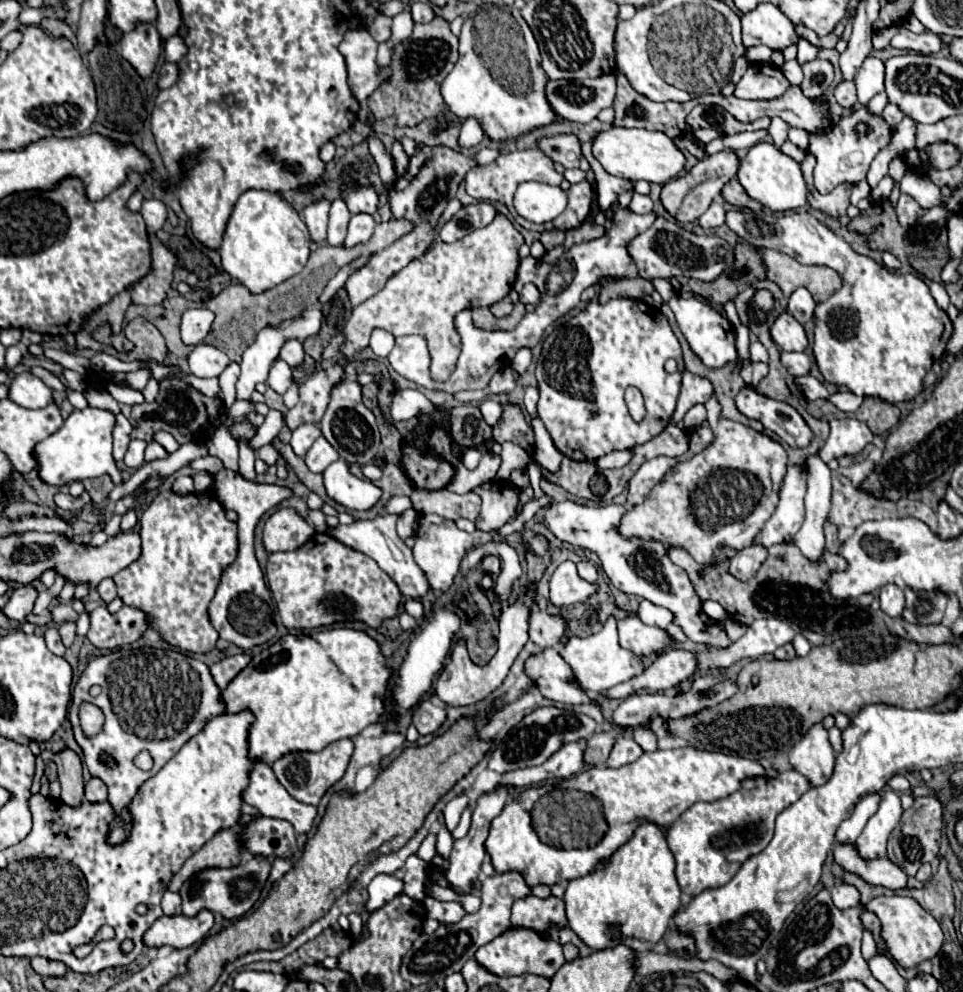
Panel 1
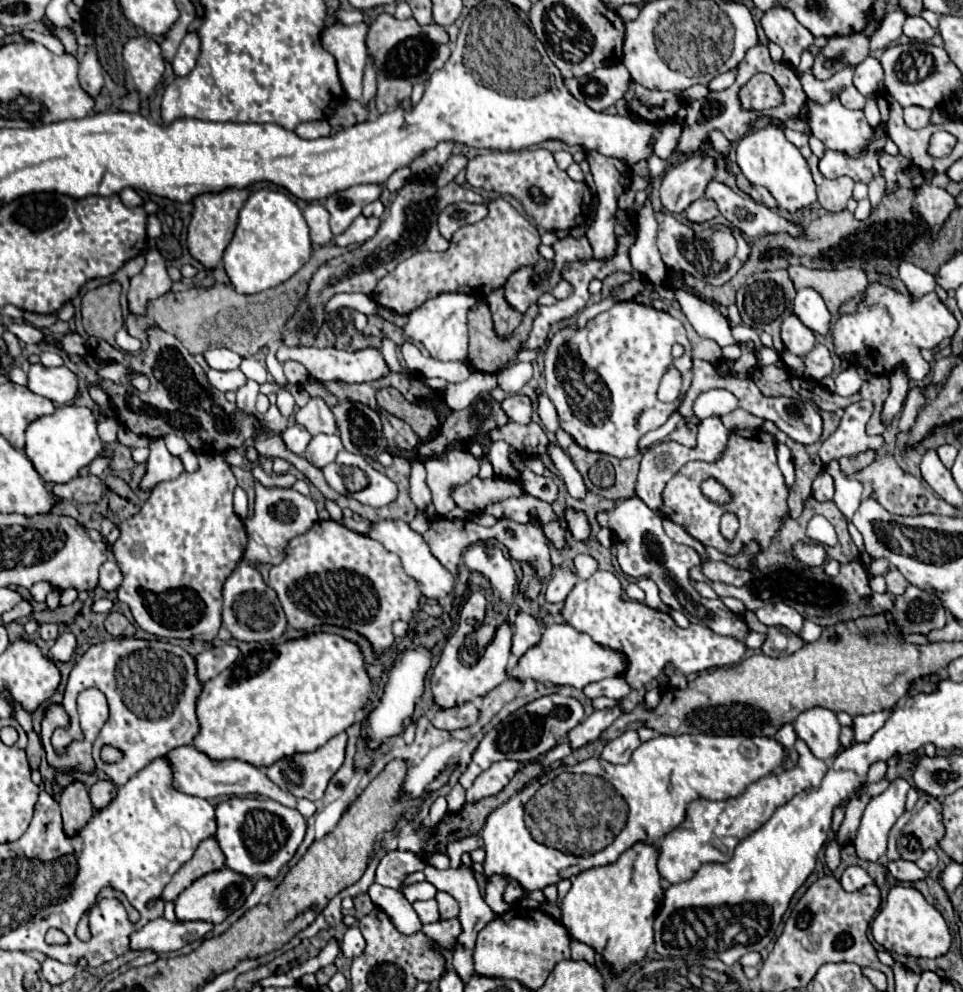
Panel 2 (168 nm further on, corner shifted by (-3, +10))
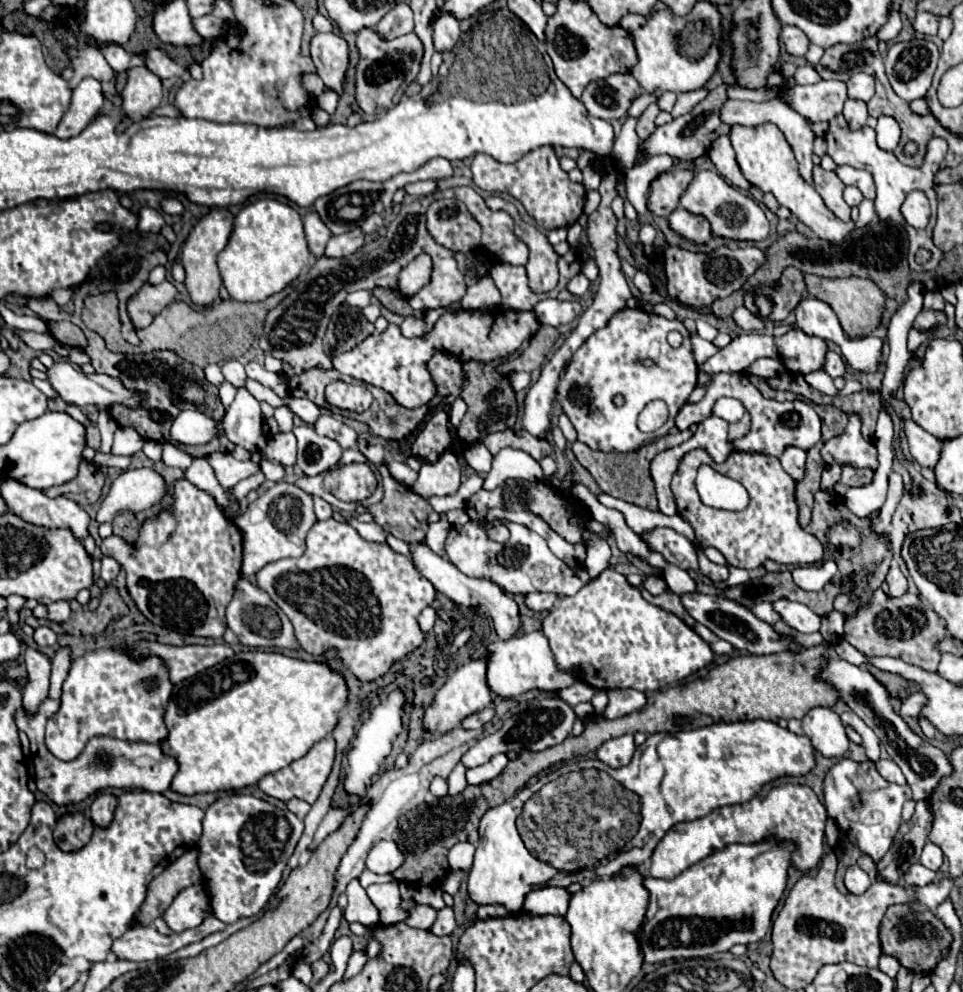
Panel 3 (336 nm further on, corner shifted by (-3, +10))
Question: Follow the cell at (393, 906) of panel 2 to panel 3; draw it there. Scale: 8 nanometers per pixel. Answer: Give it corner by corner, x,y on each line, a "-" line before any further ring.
398,883
370,885
366,893
374,903
374,907
380,911
380,923
394,925
394,923
404,923
408,919
408,911
402,907

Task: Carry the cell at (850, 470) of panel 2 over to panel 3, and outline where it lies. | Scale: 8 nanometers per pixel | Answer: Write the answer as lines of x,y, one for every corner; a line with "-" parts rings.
844,467
842,469
842,479
840,483
844,483
846,487
860,487
864,483
872,481
872,469
854,469
854,467

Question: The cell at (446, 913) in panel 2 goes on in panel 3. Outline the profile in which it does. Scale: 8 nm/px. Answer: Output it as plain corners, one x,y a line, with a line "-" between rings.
444,907
438,911
438,917
436,917
436,923
430,927
430,931
434,935
450,935
456,927
456,919
454,919
454,911
452,907

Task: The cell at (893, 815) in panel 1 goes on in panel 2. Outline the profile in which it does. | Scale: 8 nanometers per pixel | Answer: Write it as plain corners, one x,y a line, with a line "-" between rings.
896,779
884,793
868,801
854,839
858,857
868,861
880,861
886,855
888,833
896,819
904,813
906,793
910,791
910,787
912,785
904,779

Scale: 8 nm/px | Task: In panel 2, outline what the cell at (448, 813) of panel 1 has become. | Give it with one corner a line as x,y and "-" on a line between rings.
558,693
540,697
524,707
520,707
518,711
508,715
504,721
500,721
492,731
488,731
484,735
484,739
472,753
472,761
468,763
466,771
460,775
462,787
468,789
474,783
474,779
482,771
486,771
494,761
514,759
518,763
528,763
528,761
540,759
544,753
548,753
558,743
562,743
562,739
568,735
568,731
572,727
576,727
582,717
584,717
584,707
574,697
558,695

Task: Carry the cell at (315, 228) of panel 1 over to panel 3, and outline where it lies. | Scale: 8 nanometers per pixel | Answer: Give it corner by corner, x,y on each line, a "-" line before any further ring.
310,211
304,215
304,229
306,229
306,239
308,239
308,247
316,257
324,255
324,247
328,243
328,239
332,237
330,229
324,225
324,221
318,217
316,211

